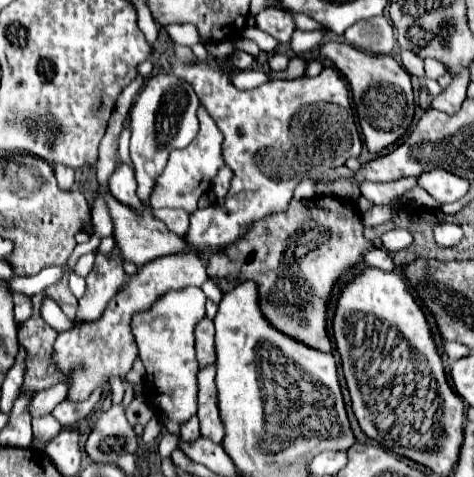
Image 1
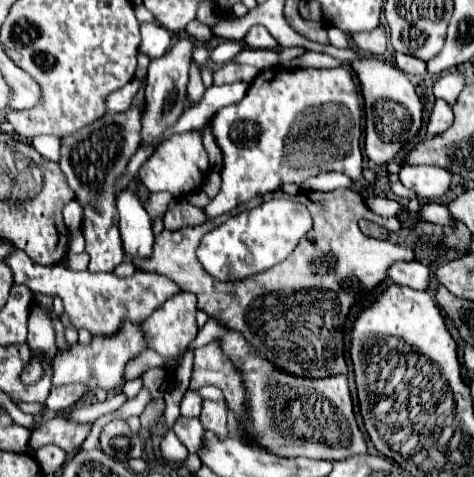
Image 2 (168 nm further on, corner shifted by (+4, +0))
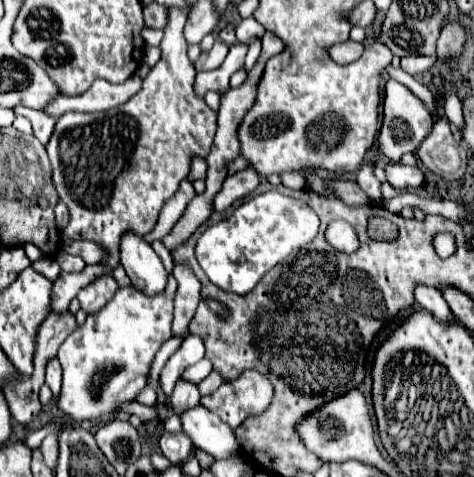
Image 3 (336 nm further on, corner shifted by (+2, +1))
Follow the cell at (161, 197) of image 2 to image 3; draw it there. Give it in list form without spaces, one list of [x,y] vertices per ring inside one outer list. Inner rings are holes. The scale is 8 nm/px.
[[[177,8],[169,10],[169,22],[161,40],[161,60],[143,78],[141,90],[131,96],[125,104],[93,114],[67,112],[63,114],[53,130],[47,154],[53,164],[53,182],[69,208],[71,220],[67,226],[69,238],[85,238],[101,244],[107,250],[103,264],[119,266],[119,238],[123,230],[135,230],[144,236],[157,224],[159,212],[169,198],[179,190],[181,180],[189,172],[189,158],[193,154],[207,156],[215,136],[215,112],[195,94],[195,66],[187,58],[187,42],[183,38],[183,26],[187,12]]]

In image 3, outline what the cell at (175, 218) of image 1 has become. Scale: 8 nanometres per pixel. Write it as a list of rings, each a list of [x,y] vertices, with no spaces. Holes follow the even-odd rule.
[[[241,170],[235,172],[233,176],[229,176],[223,182],[223,190],[219,190],[213,198],[213,210],[215,212],[223,212],[227,210],[235,200],[247,196],[249,192],[253,192],[259,186],[261,178],[253,172],[253,170]]]

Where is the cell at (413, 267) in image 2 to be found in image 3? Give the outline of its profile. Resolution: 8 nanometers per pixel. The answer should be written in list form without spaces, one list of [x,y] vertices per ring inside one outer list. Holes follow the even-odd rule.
[[[415,286],[415,302],[425,308],[425,310],[431,310],[435,314],[435,318],[439,320],[449,320],[451,316],[451,310],[447,306],[447,302],[443,300],[441,292],[433,286]]]

